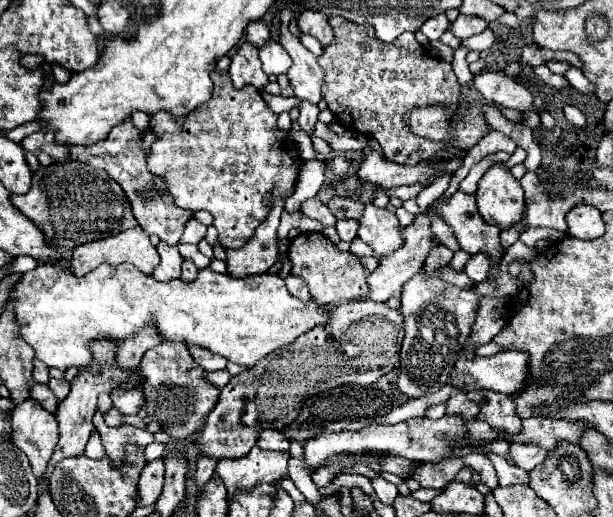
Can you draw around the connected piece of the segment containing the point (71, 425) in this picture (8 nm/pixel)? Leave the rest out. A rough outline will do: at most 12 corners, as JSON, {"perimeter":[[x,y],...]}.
{"perimeter":[[94,344],[94,364],[58,404],[60,440],[42,476],[82,456],[100,392],[138,388],[138,370],[114,364],[118,344]]}

